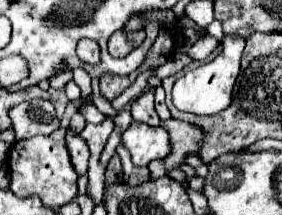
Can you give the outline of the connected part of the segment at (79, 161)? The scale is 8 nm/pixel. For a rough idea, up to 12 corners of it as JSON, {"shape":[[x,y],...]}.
{"shape":[[66,134],[72,166],[78,174],[88,168],[88,146],[80,134]]}

